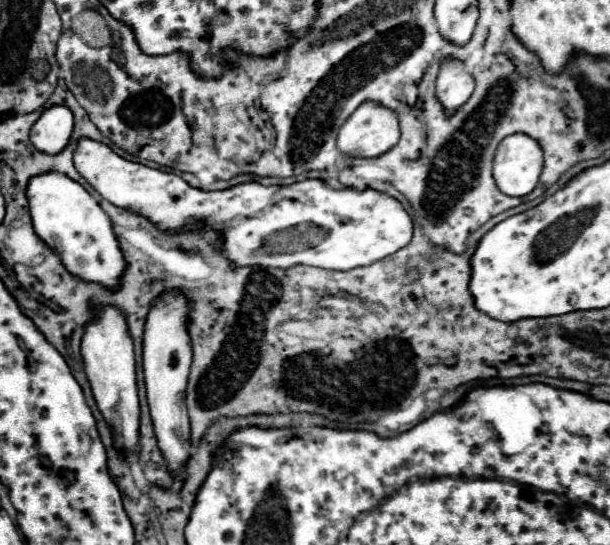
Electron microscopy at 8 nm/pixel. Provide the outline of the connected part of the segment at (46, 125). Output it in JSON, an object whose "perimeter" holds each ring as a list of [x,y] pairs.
{"perimeter":[[[67,106],[47,108],[31,128],[31,144],[47,154],[61,152],[73,132],[73,112]]]}

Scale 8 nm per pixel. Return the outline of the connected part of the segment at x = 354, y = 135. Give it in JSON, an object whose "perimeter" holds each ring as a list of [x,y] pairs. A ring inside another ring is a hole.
{"perimeter":[[[371,100],[363,102],[339,128],[337,134],[337,148],[347,156],[357,158],[375,158],[393,148],[399,140],[399,118],[391,108],[383,108],[383,104],[371,104]]]}

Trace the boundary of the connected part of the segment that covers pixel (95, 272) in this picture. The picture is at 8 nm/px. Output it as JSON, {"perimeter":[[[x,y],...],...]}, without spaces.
{"perimeter":[[[45,172],[33,176],[27,184],[27,200],[37,236],[49,244],[49,248],[63,260],[71,274],[89,282],[99,282],[113,290],[119,286],[119,276],[125,270],[125,260],[113,234],[113,224],[79,182],[63,176],[61,172]]]}

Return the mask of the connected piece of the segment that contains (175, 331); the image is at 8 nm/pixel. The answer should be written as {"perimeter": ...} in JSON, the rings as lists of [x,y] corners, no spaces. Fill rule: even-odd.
{"perimeter":[[[167,292],[167,296],[159,296],[159,300],[151,304],[143,334],[143,368],[147,400],[159,448],[171,472],[179,476],[191,452],[189,418],[185,406],[185,388],[191,368],[191,336],[187,336],[187,300],[183,300],[179,292]]]}

